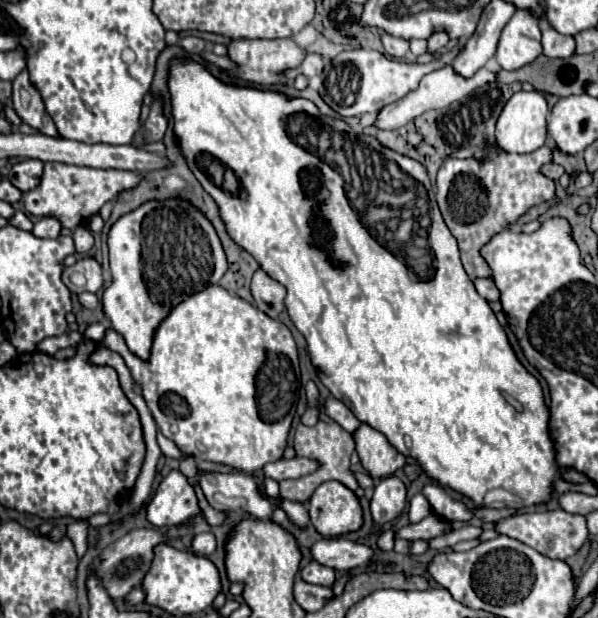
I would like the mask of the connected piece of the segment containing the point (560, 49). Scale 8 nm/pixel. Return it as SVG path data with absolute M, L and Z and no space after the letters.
M545 28L543 30L541 44L543 44L543 54L547 58L569 58L575 52L575 40L573 40L573 36L559 34L553 28Z

